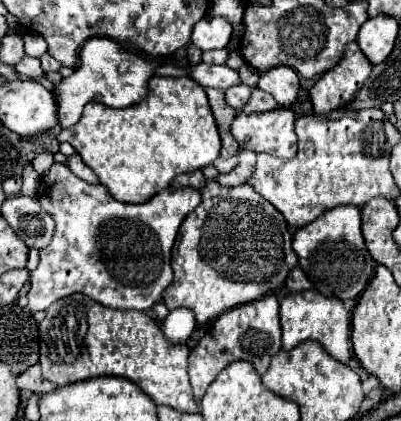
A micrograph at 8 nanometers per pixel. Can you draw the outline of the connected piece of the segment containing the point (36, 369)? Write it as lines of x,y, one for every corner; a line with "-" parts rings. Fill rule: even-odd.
33,365
33,367
29,367
23,375
19,375
19,377
17,377
17,387
19,387
19,389
25,389
25,391
31,391
31,393
39,393
39,395
51,393
51,391
57,389
51,381
43,379
39,365

